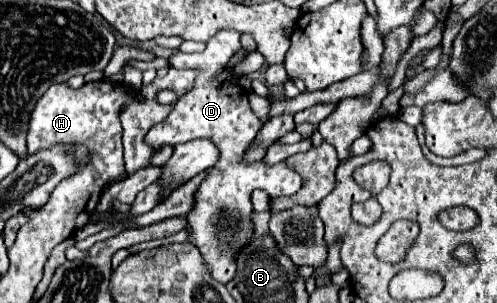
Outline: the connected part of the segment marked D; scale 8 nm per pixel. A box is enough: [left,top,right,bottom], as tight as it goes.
[146,30,300,284]

